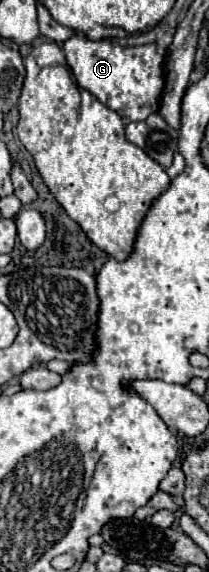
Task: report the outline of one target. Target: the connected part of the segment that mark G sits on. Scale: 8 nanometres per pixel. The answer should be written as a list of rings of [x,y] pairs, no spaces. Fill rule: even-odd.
[[[75,32],[63,42],[63,52],[67,64],[77,80],[77,84],[97,96],[99,102],[115,110],[125,120],[145,120],[149,114],[157,112],[159,96],[163,92],[163,62],[165,48],[159,44],[145,46],[113,46],[107,40],[93,42],[81,32]]]

